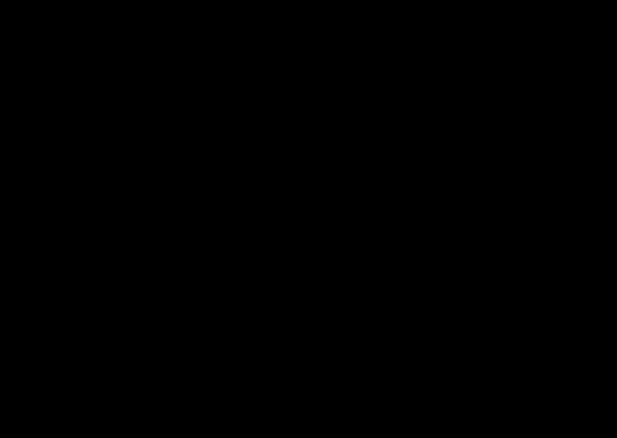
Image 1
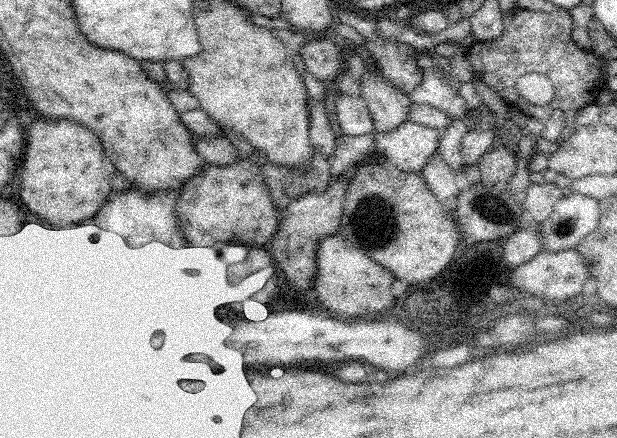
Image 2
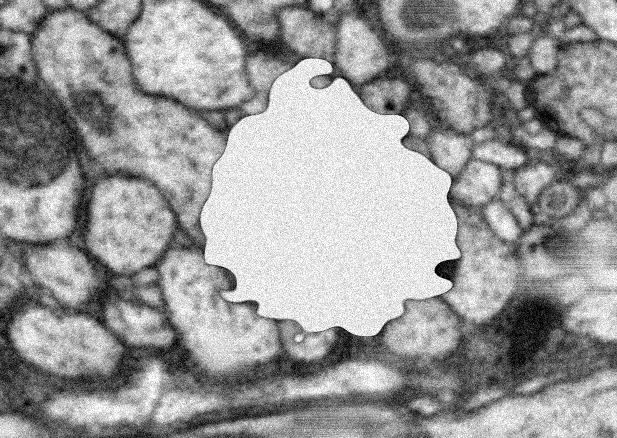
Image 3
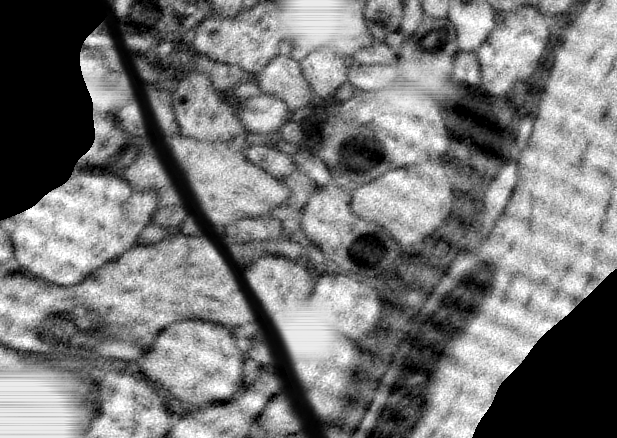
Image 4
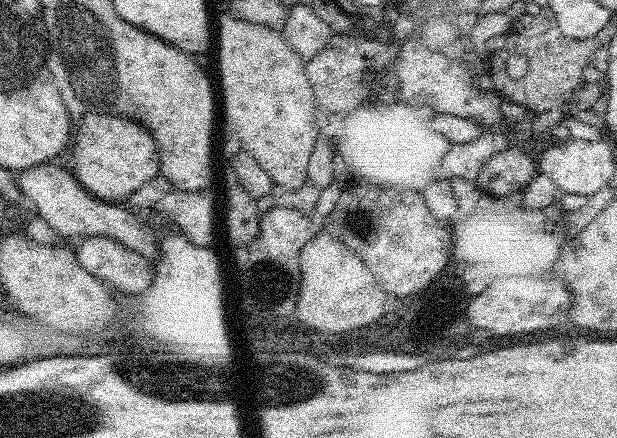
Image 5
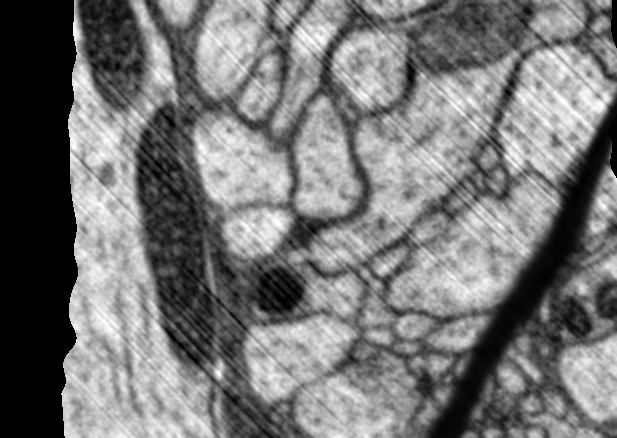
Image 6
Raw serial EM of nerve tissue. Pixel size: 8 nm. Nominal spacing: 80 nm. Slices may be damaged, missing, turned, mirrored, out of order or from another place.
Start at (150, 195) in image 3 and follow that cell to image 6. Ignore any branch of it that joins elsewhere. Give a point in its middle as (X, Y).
(371, 66)

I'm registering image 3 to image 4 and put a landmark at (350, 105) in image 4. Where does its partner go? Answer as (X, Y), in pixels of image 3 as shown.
(470, 223)

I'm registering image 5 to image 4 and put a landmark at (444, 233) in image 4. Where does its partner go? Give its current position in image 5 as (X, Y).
(318, 335)

